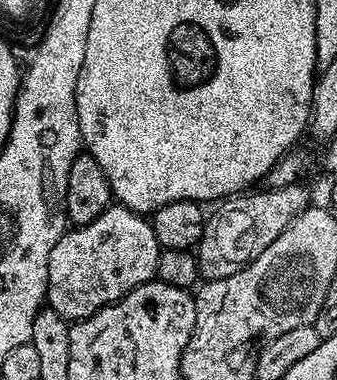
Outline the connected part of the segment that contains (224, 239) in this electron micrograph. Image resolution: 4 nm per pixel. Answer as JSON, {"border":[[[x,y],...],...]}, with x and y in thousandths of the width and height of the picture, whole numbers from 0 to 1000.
{"border":[[[878,482],[831,497],[772,495],[772,508],[733,503],[718,513],[688,516],[647,542],[638,563],[611,574],[602,595],[602,626],[585,647],[591,724],[605,742],[668,734],[709,718],[760,671],[783,655],[881,566],[917,545],[911,497],[899,482]]]}

